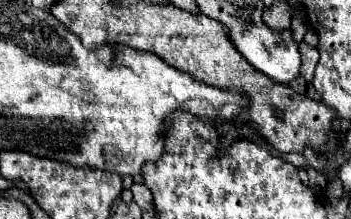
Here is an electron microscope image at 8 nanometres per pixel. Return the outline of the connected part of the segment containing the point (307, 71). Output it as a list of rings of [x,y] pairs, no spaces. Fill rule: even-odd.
[[[305,42],[299,44],[299,50],[301,50],[301,76],[307,82],[311,82],[313,80],[313,70],[319,62],[319,52],[317,52],[317,48],[311,48]]]

